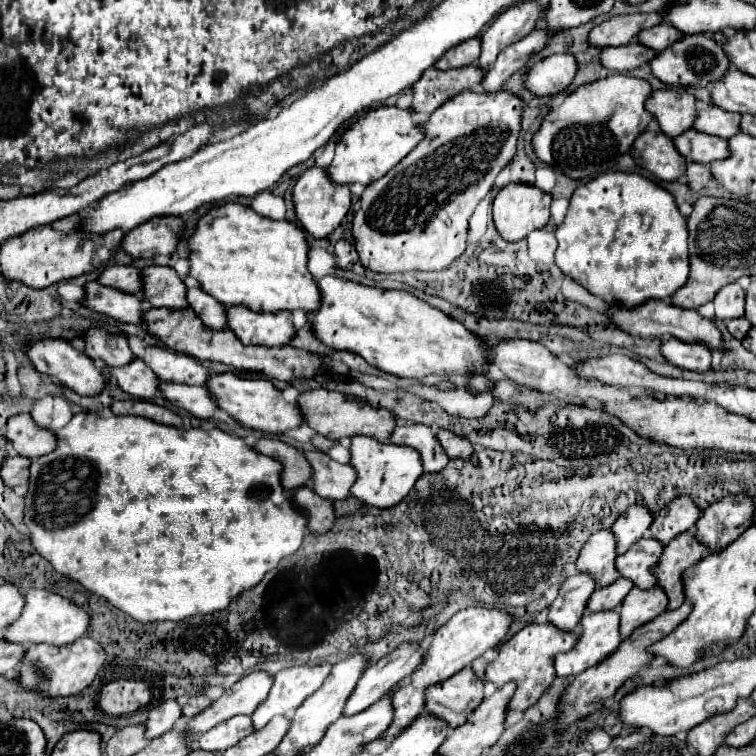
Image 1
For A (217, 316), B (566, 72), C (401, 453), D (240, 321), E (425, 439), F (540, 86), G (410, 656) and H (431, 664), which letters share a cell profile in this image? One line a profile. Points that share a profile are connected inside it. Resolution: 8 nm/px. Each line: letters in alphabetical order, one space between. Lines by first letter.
A
B F
C
D
E
G
H

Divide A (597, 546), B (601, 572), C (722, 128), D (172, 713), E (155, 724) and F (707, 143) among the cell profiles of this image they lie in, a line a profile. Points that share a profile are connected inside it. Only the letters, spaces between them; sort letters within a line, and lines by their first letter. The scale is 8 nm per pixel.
A B
C
D E
F

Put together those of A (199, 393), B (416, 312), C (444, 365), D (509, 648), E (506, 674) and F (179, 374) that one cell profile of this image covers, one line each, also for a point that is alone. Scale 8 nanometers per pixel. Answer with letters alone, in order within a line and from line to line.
A
B C
D E
F

